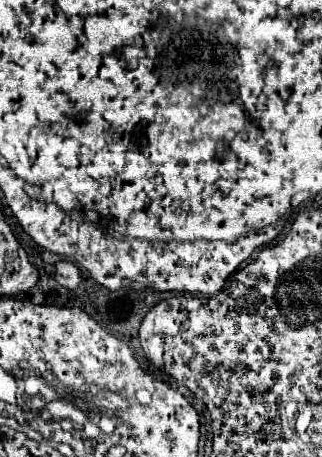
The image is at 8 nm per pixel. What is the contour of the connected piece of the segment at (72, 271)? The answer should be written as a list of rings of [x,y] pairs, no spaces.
[[[61,261],[55,267],[55,279],[59,285],[63,285],[65,289],[79,289],[81,281],[83,281],[83,273],[69,261]]]

